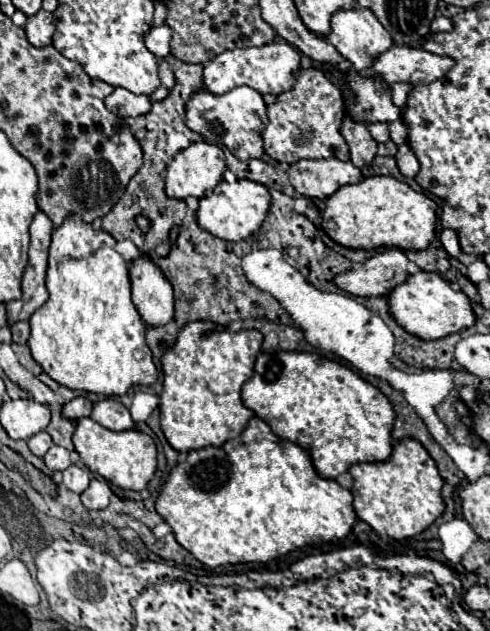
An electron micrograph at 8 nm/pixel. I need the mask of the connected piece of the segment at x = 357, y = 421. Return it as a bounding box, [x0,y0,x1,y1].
[241,352,395,478]

